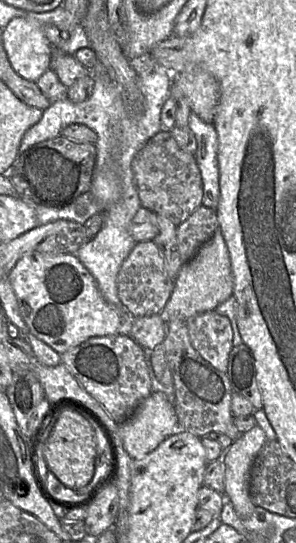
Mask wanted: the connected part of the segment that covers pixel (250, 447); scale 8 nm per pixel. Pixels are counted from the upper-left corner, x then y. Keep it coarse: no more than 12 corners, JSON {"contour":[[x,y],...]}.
{"contour":[[256,425],[218,459],[225,498],[240,518],[256,508],[250,497],[253,462],[266,442]]}

